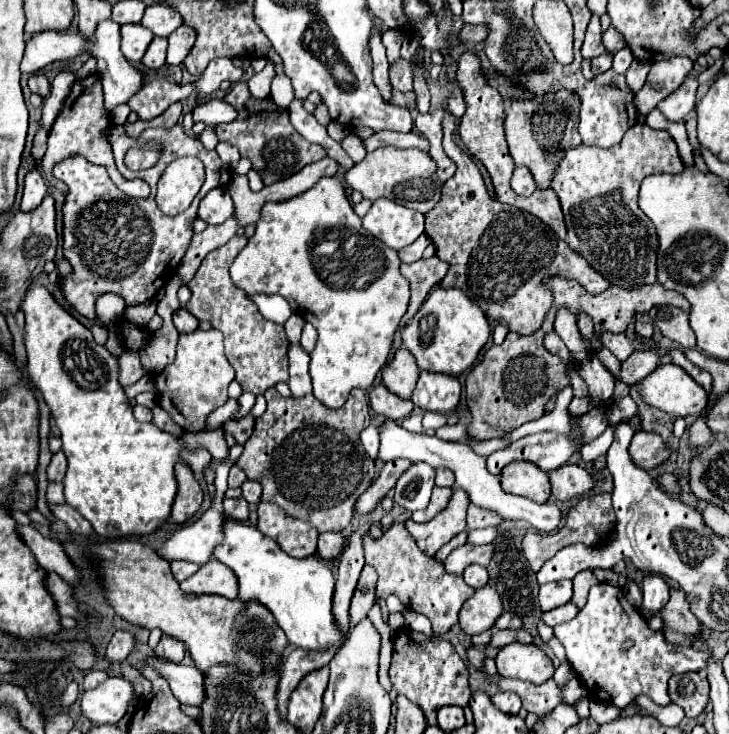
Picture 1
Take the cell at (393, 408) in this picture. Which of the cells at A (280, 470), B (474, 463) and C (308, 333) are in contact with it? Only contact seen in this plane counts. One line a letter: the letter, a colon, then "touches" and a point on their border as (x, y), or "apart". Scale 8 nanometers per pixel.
A: touches (368, 402)
B: touches (393, 420)
C: apart

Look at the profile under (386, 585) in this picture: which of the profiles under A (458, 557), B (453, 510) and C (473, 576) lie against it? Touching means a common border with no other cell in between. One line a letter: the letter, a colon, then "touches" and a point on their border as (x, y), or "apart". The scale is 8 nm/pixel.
A: touches (449, 572)
B: touches (416, 543)
C: touches (466, 583)

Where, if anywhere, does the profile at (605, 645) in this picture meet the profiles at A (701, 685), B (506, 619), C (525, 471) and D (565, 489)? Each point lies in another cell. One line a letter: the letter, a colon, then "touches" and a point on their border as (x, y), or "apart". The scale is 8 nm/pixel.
A: touches (679, 673)
B: apart
C: apart
D: apart

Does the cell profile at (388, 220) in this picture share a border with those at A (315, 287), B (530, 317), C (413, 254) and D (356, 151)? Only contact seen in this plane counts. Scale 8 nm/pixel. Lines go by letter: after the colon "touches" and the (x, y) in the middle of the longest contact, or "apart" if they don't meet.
A: touches (377, 237)
B: touches (424, 223)
C: touches (411, 242)
D: apart

